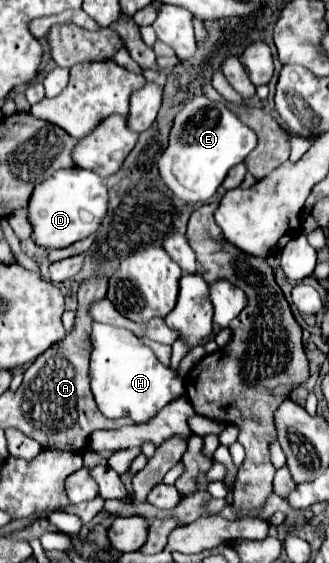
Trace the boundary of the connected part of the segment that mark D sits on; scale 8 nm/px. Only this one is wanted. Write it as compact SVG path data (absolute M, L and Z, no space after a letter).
M70 168L70 170L56 172L50 180L38 184L38 188L34 188L34 196L30 196L28 208L30 208L30 222L34 228L32 240L42 248L66 248L82 238L88 238L90 234L102 228L102 222L108 214L108 188L100 178L100 174L96 174L94 170Z

